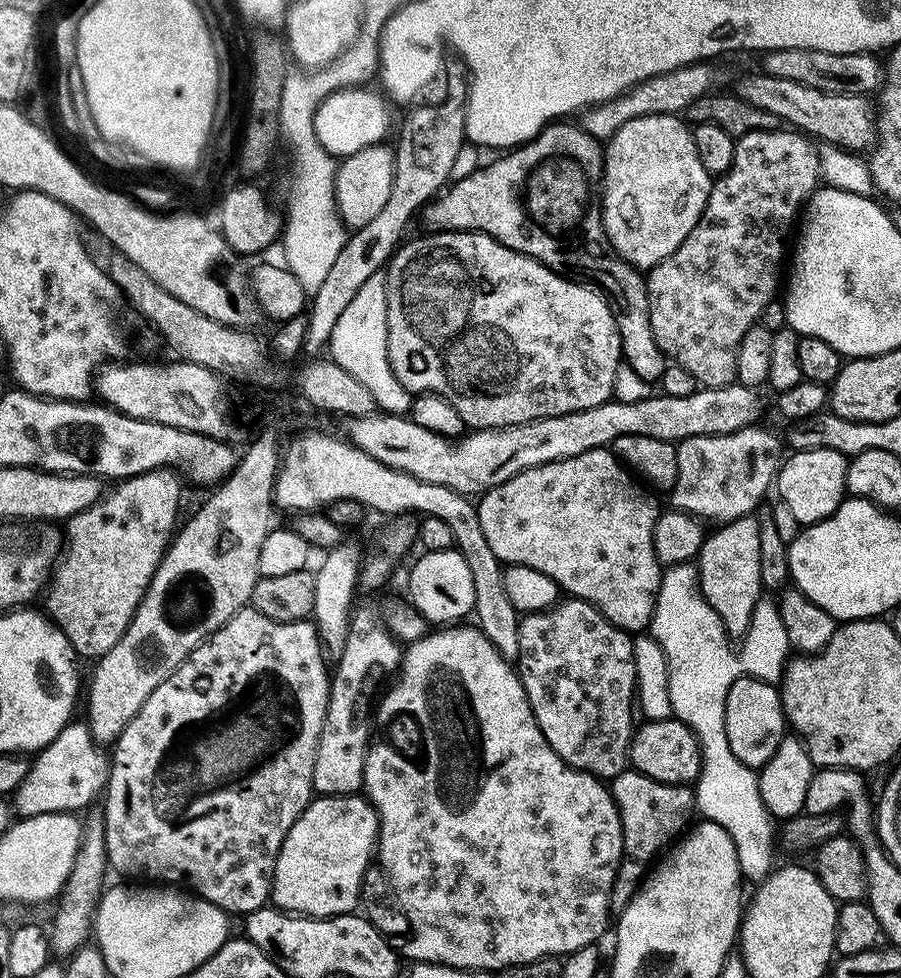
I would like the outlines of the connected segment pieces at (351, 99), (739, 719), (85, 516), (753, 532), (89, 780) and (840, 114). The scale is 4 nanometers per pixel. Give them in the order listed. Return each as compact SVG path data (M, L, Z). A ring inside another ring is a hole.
M344 86L328 93L316 109L316 137L333 157L343 158L362 150L368 144L379 144L388 132L388 104L368 88Z
M740 676L727 691L724 729L735 756L748 768L763 768L777 752L786 735L786 717L781 706L779 689L771 681Z
M168 466L153 468L141 476L129 476L121 479L117 488L109 487L84 512L76 513L66 520L68 545L62 548L62 555L54 564L54 575L46 585L46 612L51 623L60 627L59 635L77 657L99 658L106 655L127 630L136 607L140 605L140 599L144 597L144 591L148 589L148 583L164 557L164 549L170 543L170 533L177 525L176 510L180 506L179 479L181 477Z
M751 515L740 516L737 520L721 523L717 528L720 528L717 532L709 531L705 535L704 544L700 547L698 559L694 564L698 573L698 587L704 601L711 606L714 614L718 614L718 618L724 623L724 630L729 637L740 638L747 633L748 627L752 625L752 614L758 608L756 599L759 598L760 592L762 593L759 574L759 562L761 561L759 526L755 515Z
M69 722L45 748L35 753L34 759L29 763L26 778L22 778L22 782L16 787L14 793L14 808L21 817L54 814L55 812L75 813L80 810L76 808L86 807L96 794L98 796L105 791L110 767L109 757L87 723L76 723Z
M763 70L746 73L737 82L734 95L825 145L836 145L855 154L867 153L875 145L877 109L867 95L830 94L814 90L814 86L802 86L802 82L790 82L790 78L771 76Z

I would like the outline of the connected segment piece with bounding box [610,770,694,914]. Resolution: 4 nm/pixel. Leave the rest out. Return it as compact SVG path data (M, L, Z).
M626 770L614 777L610 791L620 811L620 825L624 831L624 855L614 878L610 905L611 911L619 914L636 896L653 861L689 827L688 819L694 816L694 792L687 784L658 782L635 770Z

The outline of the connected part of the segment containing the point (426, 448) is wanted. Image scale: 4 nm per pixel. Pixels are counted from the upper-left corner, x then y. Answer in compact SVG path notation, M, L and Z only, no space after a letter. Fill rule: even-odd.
M735 382L713 388L700 386L686 398L655 395L645 400L613 398L590 410L543 416L540 420L511 424L505 428L477 428L455 438L426 430L426 426L418 426L418 422L407 415L377 410L369 416L351 417L347 421L346 436L354 446L370 454L370 458L394 470L476 498L527 468L577 456L594 448L608 448L614 438L622 438L622 434L642 434L642 438L679 442L691 436L734 434L743 428L753 427L759 421L756 420L760 416L757 389Z

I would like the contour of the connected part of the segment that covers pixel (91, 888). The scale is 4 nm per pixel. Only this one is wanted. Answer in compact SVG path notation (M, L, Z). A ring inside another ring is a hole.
M103 815L84 816L78 854L74 854L74 864L64 884L64 891L58 897L55 905L56 913L52 916L50 927L50 948L61 958L75 954L80 947L89 941L90 933L94 928L94 913L105 891L104 871L109 871L108 855L106 854L106 838L104 837ZM60 904L60 905L59 905Z

